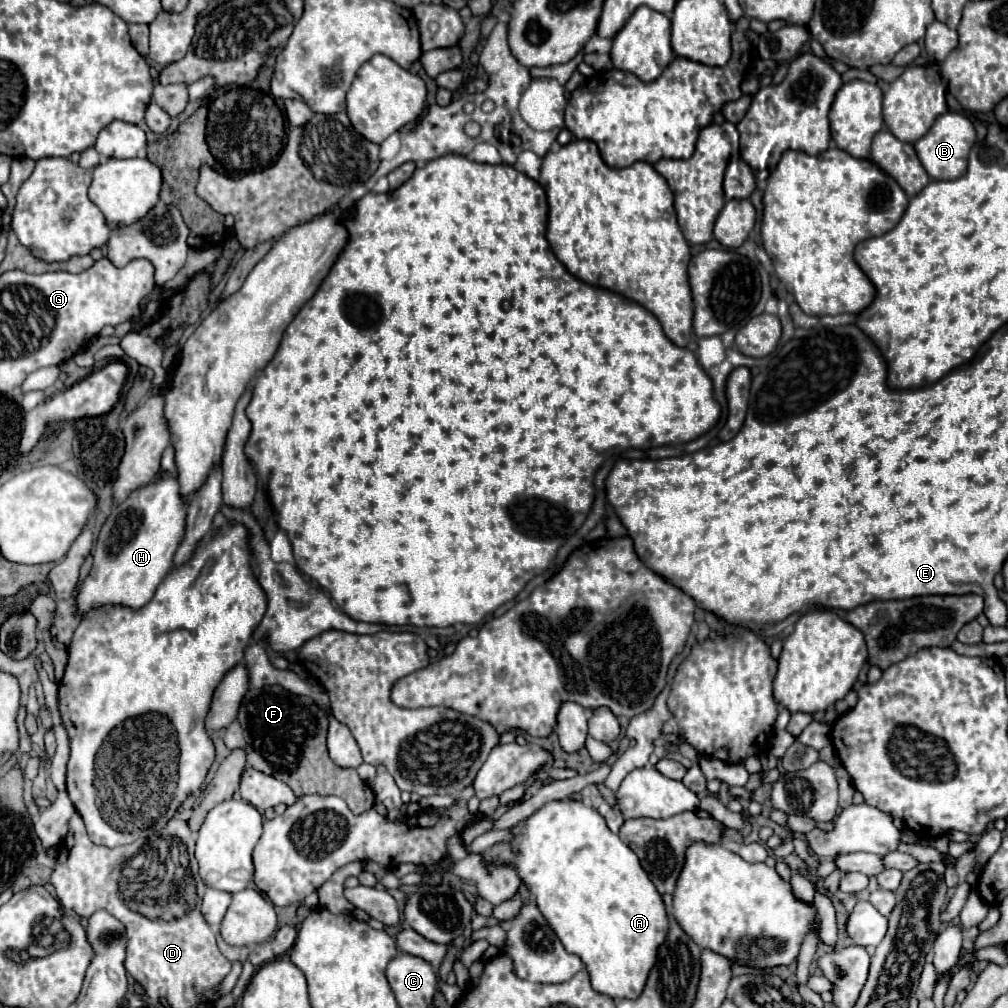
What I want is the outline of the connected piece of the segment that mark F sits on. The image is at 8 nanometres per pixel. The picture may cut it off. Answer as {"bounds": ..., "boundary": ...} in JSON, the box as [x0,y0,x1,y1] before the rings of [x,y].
{"bounds":[237,685,373,815],"boundary":[[[281,685],[249,689],[241,701],[237,721],[245,735],[247,765],[287,783],[295,797],[321,793],[337,795],[347,801],[355,815],[373,805],[373,793],[357,775],[357,769],[339,767],[327,753],[327,713],[311,699],[285,691]]]}

